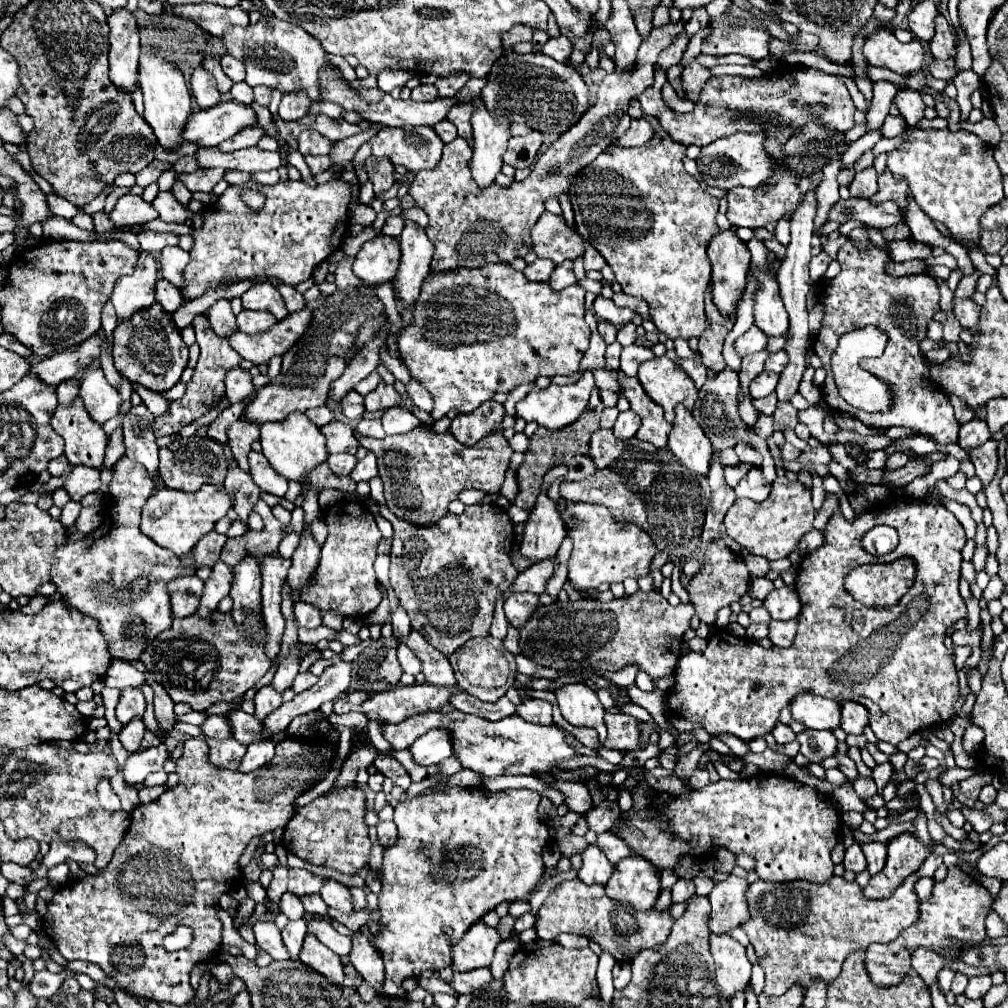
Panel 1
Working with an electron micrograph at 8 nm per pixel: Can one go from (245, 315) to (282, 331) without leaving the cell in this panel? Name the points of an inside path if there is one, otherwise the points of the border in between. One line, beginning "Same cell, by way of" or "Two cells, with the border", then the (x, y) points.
Two cells, with the border (237, 329), (246, 332), (246, 334), (259, 334), (272, 328), (277, 321)

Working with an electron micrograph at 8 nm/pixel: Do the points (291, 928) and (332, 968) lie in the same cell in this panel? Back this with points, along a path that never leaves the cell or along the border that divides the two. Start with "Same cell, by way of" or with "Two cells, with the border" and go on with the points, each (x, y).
Two cells, with the border (298, 959), (299, 953), (302, 951), (304, 938), (307, 936), (307, 933)

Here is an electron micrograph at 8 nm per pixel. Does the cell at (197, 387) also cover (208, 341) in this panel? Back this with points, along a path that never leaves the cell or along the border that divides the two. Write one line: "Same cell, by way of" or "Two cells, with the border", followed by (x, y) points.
Same cell, by way of (202, 363)

